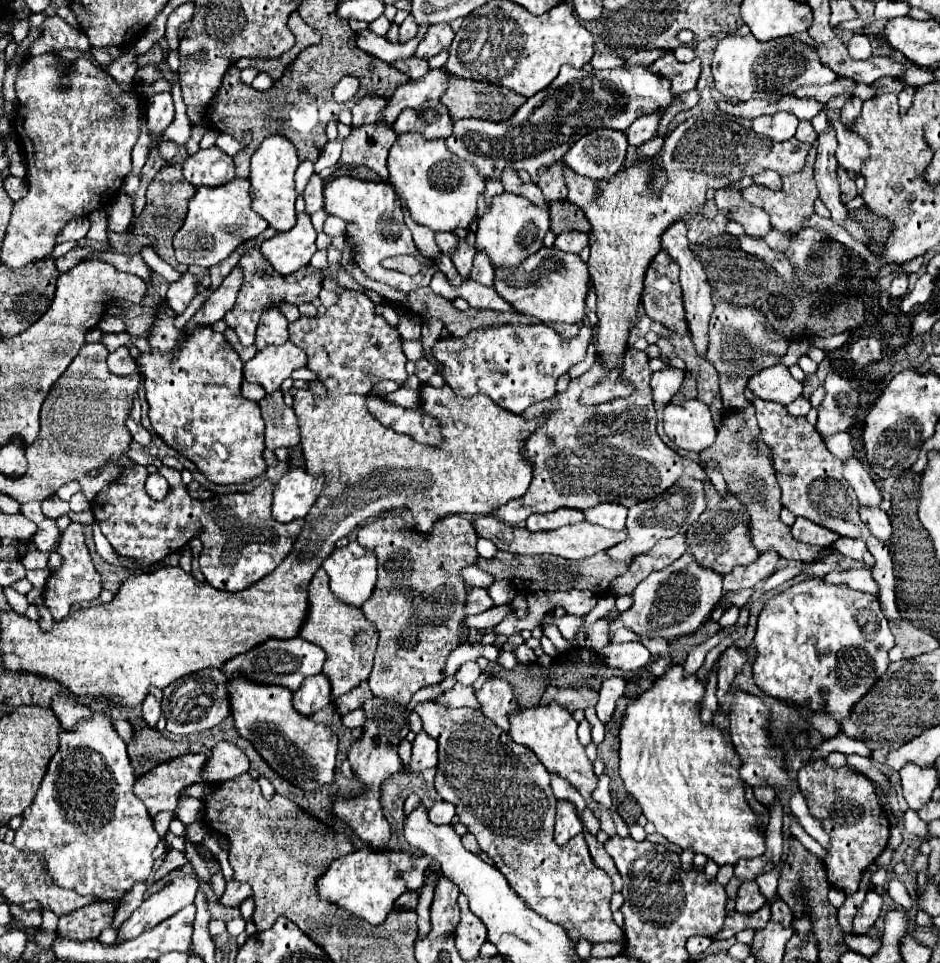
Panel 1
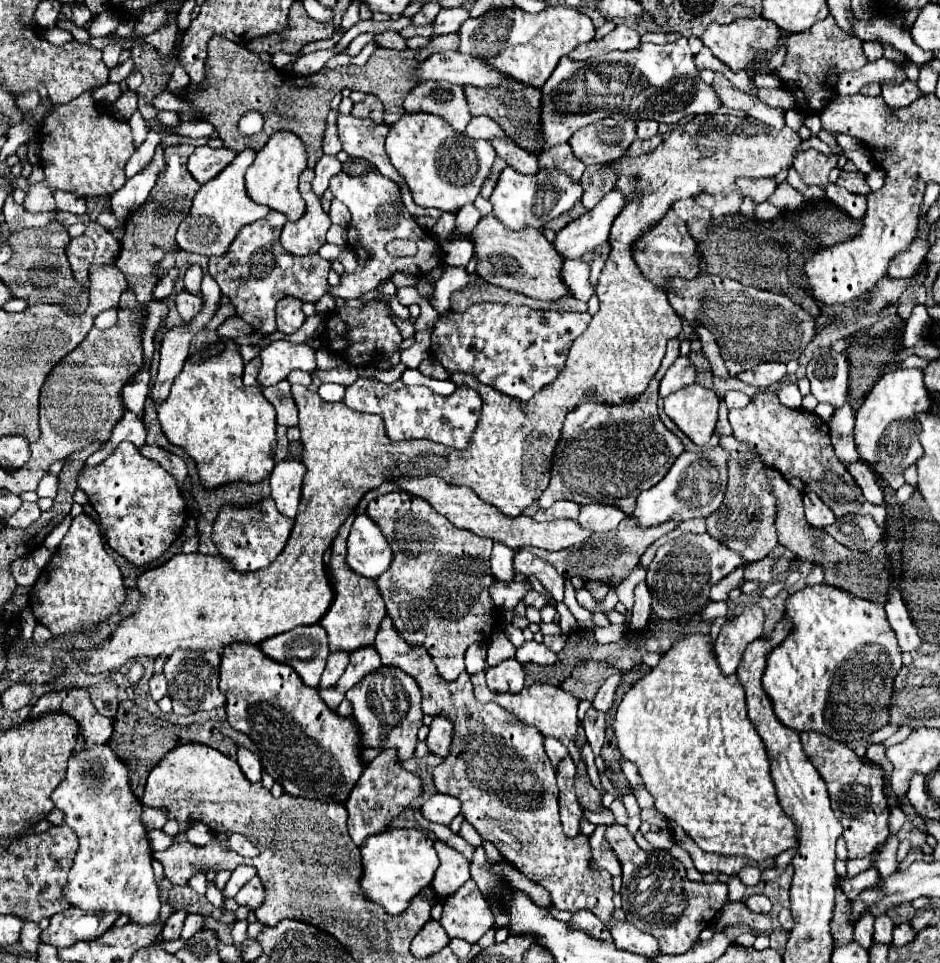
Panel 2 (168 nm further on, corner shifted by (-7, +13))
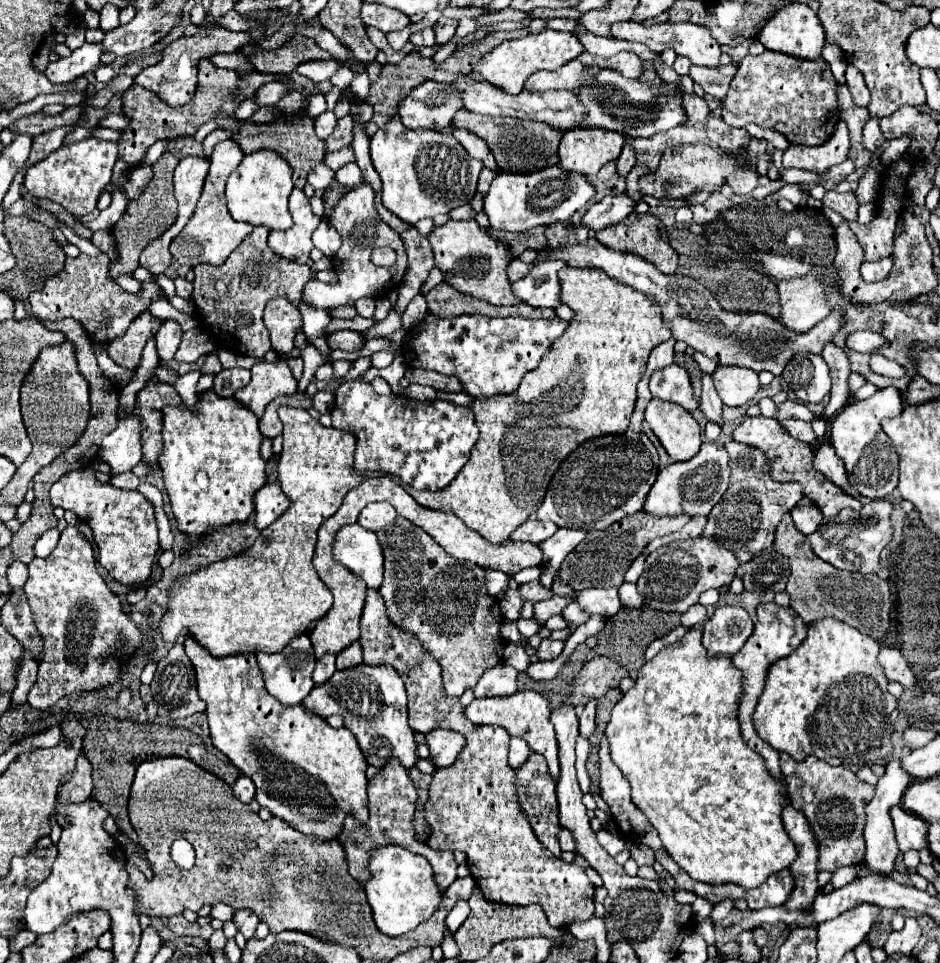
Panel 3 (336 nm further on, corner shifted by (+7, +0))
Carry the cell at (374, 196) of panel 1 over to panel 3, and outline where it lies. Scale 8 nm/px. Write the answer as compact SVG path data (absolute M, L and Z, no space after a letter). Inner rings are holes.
M358 185L356 189L348 191L332 209L330 213L330 225L340 233L342 245L338 253L332 257L334 271L336 271L336 283L334 293L302 293L302 301L312 309L324 309L332 311L342 305L354 305L360 297L384 297L390 289L398 287L404 279L404 273L408 269L406 263L406 251L400 235L396 235L378 215L374 207L374 191L370 185ZM376 247L392 247L398 253L398 261L392 267L376 267L370 261L370 253Z

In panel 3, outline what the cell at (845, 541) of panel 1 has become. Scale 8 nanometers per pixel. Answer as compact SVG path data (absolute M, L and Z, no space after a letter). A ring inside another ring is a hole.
M872 501L864 505L860 511L844 509L832 519L824 519L820 527L808 537L814 553L828 561L830 565L846 571L860 571L860 573L876 573L878 571L878 555L892 539L892 525L890 525L892 503L890 501Z

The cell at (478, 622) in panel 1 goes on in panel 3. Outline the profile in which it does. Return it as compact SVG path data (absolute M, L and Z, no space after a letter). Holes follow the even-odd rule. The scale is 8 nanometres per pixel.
M554 595L548 601L538 601L538 603L534 603L534 617L532 619L538 625L544 625L552 615L560 613L570 601L574 601L574 595L570 595L570 597L558 597L558 595Z

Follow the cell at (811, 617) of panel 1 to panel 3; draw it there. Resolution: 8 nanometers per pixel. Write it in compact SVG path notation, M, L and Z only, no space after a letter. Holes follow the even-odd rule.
M818 619L816 623L808 623L806 631L804 643L792 655L778 659L768 671L764 691L752 715L756 733L776 751L790 753L798 761L806 755L816 755L832 765L860 767L888 759L892 751L892 727L888 719L896 709L896 697L888 693L888 679L876 661L880 643L836 619Z

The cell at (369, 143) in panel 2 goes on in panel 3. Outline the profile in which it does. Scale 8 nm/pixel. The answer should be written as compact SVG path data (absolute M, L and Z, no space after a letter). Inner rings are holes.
M326 111L326 113L318 115L314 129L320 139L328 139L328 135L332 135L332 131L334 131L334 113Z

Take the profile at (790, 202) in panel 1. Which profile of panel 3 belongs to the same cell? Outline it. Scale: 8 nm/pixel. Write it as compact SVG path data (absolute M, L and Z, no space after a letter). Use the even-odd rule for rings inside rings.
M838 121L836 131L830 141L818 147L788 147L782 157L782 167L804 167L816 173L824 173L830 165L842 163L848 157L850 141L848 141L848 127L844 121Z

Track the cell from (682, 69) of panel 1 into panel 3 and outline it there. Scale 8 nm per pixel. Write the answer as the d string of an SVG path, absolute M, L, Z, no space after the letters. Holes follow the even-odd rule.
M692 65L690 67L690 77L692 81L696 81L698 85L702 85L702 89L716 97L716 99L724 99L724 95L728 93L728 87L730 87L730 81L732 81L732 75L736 73L736 67L734 65L726 65L726 67L720 67L720 69L710 69L710 67L696 67Z

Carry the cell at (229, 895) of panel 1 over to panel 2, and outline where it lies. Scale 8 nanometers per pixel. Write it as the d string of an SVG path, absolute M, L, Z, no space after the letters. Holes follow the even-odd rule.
M254 876L252 880L248 880L248 882L240 888L240 892L236 894L234 900L236 900L240 906L248 906L250 910L256 910L258 906L262 906L262 902L264 902L264 886L262 886L260 878Z

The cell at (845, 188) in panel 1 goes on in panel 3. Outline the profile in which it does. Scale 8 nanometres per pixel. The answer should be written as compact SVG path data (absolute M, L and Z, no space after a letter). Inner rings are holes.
M832 189L832 191L826 191L822 201L824 201L824 207L830 207L838 215L842 215L846 221L854 221L856 219L858 201L856 201L854 193L838 193L838 191Z

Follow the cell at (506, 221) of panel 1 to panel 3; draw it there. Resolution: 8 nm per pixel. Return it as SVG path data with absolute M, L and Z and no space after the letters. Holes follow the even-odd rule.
M558 165L546 167L528 175L500 173L484 197L484 213L488 215L490 229L500 231L528 231L538 225L552 225L570 219L594 195L594 187L580 173L568 173Z

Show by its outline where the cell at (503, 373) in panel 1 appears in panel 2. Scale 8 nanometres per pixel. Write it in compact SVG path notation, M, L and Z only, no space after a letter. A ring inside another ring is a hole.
M480 302L462 314L440 316L432 328L430 354L448 372L468 372L502 394L530 400L534 392L550 384L564 366L566 354L588 322L590 314L532 310L498 302Z

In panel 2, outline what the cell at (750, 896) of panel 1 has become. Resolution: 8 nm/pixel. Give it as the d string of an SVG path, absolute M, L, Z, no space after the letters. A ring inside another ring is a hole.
M754 894L754 896L750 896L746 900L746 908L750 912L756 912L756 914L768 914L770 908L772 908L772 902L766 896L762 896L762 894Z

